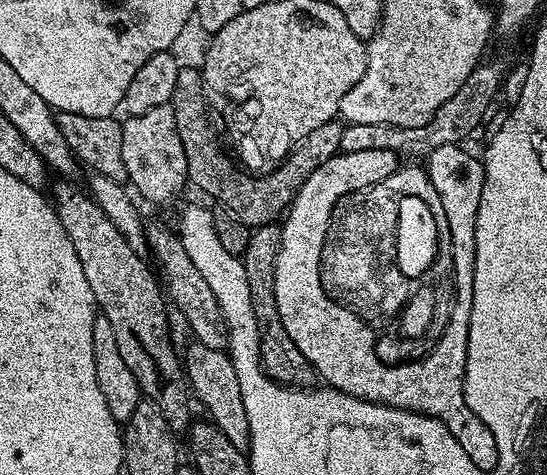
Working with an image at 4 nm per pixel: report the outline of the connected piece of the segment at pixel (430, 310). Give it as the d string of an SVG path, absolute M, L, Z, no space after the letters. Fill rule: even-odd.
M384 179L367 189L359 189L355 193L345 191L345 195L337 195L337 199L333 199L333 207L329 207L329 219L325 219L325 235L321 235L321 247L317 251L317 287L321 287L321 295L325 295L325 299L329 299L333 307L338 307L345 315L356 315L364 323L369 331L369 340L373 342L373 359L377 359L381 367L394 371L397 367L413 367L413 363L425 363L425 359L429 359L429 355L433 355L433 351L441 347L441 342L445 339L450 325L454 323L455 313L461 308L462 303L457 291L457 259L453 251L449 251L449 243L441 239L441 235L445 235L445 223L449 223L449 219L445 219L449 211L445 211L445 199L441 199L441 191L437 191L437 183L430 181L428 194L403 192L399 189L393 192L390 185L390 180ZM397 242L418 243L419 246L425 247L426 253L433 260L429 264L421 263L417 268L385 267L385 251L395 250Z

